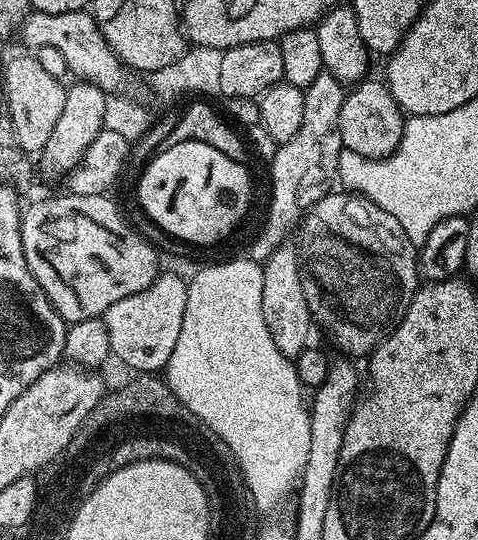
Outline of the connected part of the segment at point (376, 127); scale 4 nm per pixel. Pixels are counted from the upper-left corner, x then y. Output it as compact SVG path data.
M365 79L345 92L342 111L338 115L338 127L343 148L354 151L354 155L377 161L388 157L398 147L406 117L399 103L390 95L387 84L383 80L372 80Z

